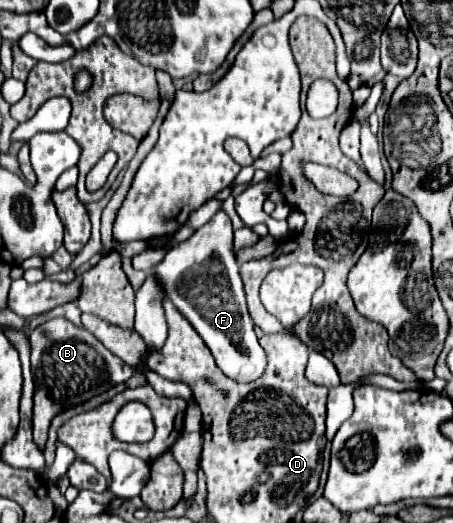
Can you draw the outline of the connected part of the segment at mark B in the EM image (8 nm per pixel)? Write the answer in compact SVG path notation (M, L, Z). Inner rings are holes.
M54 317L42 325L38 325L30 333L32 345L32 371L34 371L34 443L40 451L44 451L48 439L48 427L52 419L76 407L94 395L108 391L118 383L126 383L134 369L126 365L122 359L112 355L90 331L84 327L76 327L66 317Z

